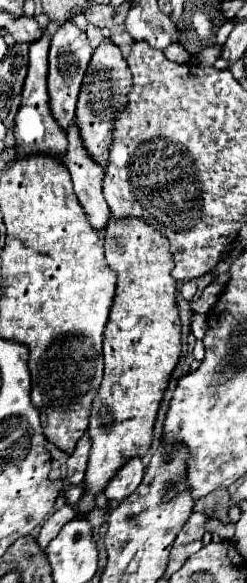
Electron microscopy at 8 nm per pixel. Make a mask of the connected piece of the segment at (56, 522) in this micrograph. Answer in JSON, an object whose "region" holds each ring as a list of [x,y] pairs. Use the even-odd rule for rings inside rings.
{"region":[[[64,505],[62,509],[56,509],[40,527],[40,535],[38,535],[38,545],[48,545],[50,539],[54,539],[58,535],[58,531],[76,517],[76,511],[72,509],[72,505]]]}

